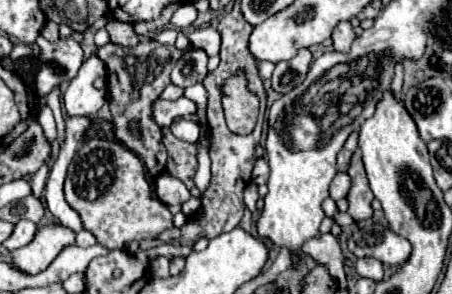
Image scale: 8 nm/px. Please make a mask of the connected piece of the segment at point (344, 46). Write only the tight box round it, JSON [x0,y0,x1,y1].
[332,22,356,52]

